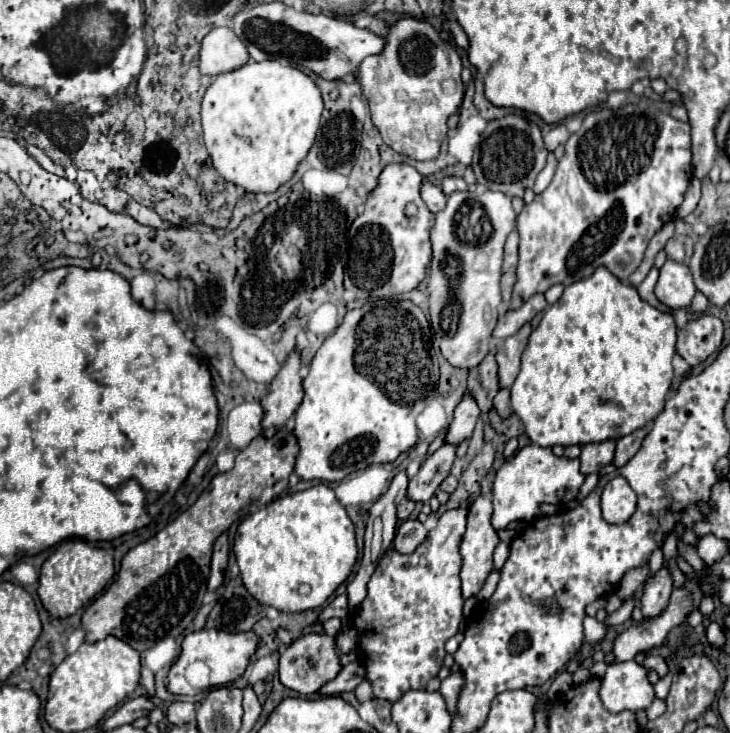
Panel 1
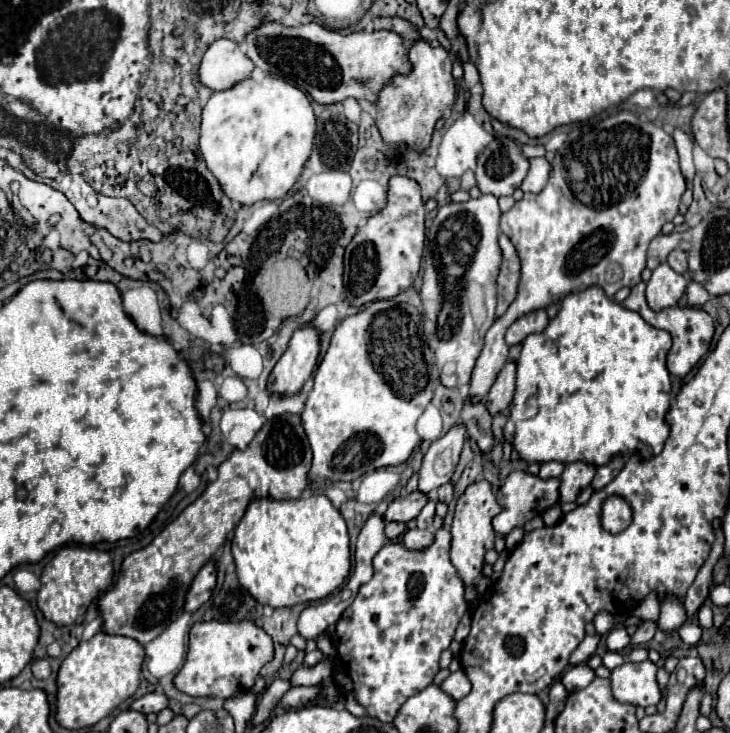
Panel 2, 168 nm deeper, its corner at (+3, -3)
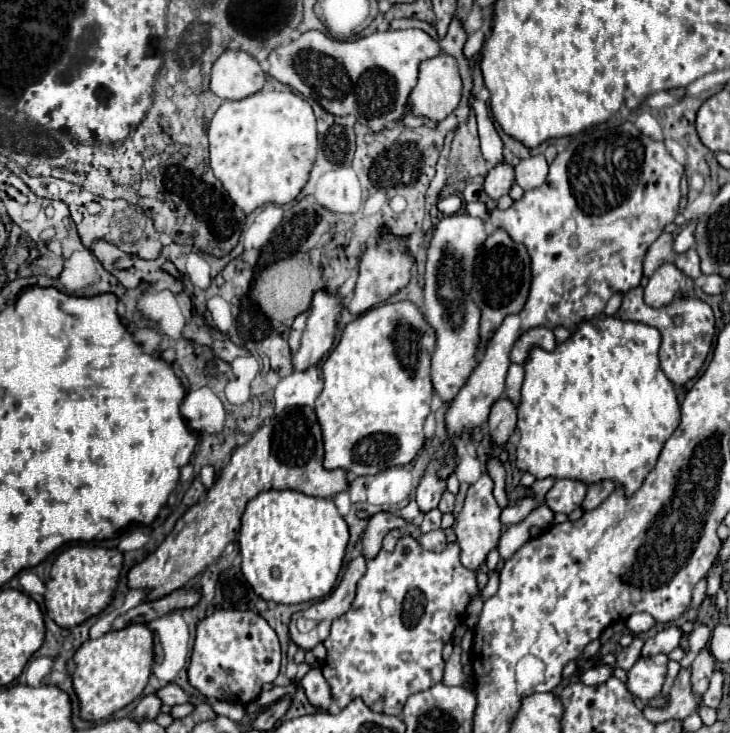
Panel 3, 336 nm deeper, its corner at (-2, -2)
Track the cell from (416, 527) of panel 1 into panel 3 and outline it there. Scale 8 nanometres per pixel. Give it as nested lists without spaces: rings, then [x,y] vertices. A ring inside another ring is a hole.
[[[437,529],[437,531],[431,531],[431,533],[425,533],[419,543],[427,549],[427,551],[443,551],[447,541],[445,541],[445,533],[443,529]]]

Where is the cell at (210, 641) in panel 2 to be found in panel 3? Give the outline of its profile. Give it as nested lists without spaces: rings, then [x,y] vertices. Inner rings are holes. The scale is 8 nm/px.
[[[219,609],[197,623],[197,637],[189,659],[189,683],[205,697],[247,705],[257,699],[265,683],[273,683],[279,675],[281,649],[277,633],[269,623],[253,611]]]

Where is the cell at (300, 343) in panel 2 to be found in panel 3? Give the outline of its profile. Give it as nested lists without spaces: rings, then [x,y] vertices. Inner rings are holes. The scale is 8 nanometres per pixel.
[[[319,289],[313,295],[311,307],[305,313],[297,315],[297,319],[291,327],[291,335],[289,335],[289,347],[293,353],[293,367],[297,371],[303,371],[311,365],[317,365],[323,359],[323,355],[331,349],[333,337],[335,337],[335,327],[337,327],[337,317],[339,317],[341,309],[343,309],[343,303],[341,303],[339,295],[333,295],[325,289]]]

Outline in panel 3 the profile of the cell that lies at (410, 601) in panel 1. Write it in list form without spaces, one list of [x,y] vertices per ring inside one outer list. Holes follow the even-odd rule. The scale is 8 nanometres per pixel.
[[[401,537],[395,551],[389,553],[381,549],[375,559],[367,561],[367,571],[357,583],[357,595],[351,609],[333,621],[331,633],[323,641],[327,649],[323,677],[331,687],[333,703],[343,709],[359,697],[371,711],[399,717],[409,695],[425,691],[443,679],[443,645],[451,641],[453,631],[461,623],[465,607],[475,593],[475,573],[461,565],[457,543],[449,543],[445,551],[433,553],[423,549],[413,537]]]

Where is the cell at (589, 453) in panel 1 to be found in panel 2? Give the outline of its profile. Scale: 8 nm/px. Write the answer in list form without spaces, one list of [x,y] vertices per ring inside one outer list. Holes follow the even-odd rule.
[[[572,462],[564,468],[560,476],[560,502],[572,502],[578,498],[580,490],[586,488],[596,474],[594,464],[584,464],[584,462]]]

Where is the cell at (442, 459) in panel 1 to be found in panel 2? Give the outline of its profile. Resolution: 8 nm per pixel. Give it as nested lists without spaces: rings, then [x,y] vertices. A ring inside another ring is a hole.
[[[414,490],[410,494],[404,494],[400,498],[396,498],[388,510],[384,512],[384,518],[390,522],[390,520],[396,520],[396,522],[408,522],[412,518],[418,516],[418,512],[424,508],[424,504],[428,502],[428,496],[424,496],[424,492],[420,490]]]

